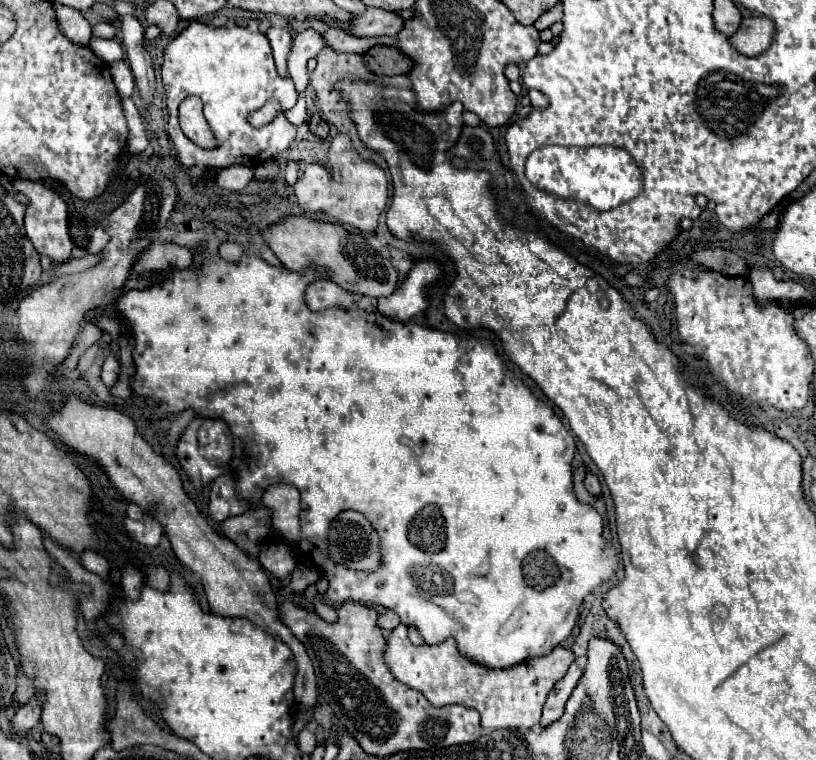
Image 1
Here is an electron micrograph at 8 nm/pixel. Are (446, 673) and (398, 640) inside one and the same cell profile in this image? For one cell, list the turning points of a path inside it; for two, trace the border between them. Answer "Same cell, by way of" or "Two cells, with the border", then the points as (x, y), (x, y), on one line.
Same cell, by way of (419, 655)

